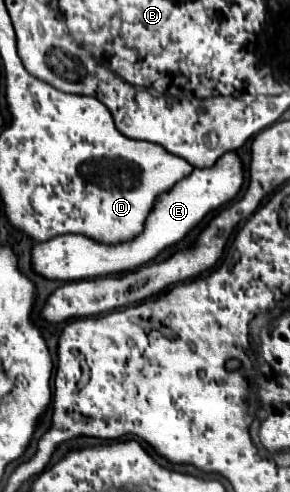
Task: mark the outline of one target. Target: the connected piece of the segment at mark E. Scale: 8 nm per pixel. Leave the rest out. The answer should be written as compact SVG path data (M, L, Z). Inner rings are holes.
M225 153L213 167L193 169L193 173L165 195L159 195L151 215L147 215L147 223L143 225L143 235L127 243L117 243L115 247L107 247L107 243L95 243L85 235L59 235L55 239L35 243L33 247L33 269L47 277L59 281L77 281L77 279L93 279L107 275L123 275L141 265L147 265L155 259L163 249L179 243L193 227L201 223L201 219L229 203L243 185L243 165L237 153Z

